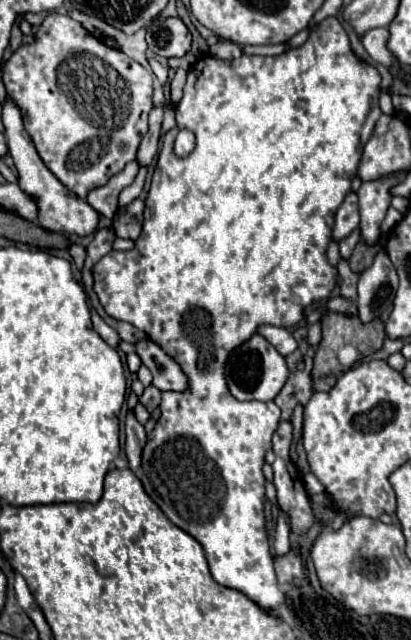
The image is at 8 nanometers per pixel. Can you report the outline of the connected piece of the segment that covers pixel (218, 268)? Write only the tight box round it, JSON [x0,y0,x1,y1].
[94,17,382,617]

